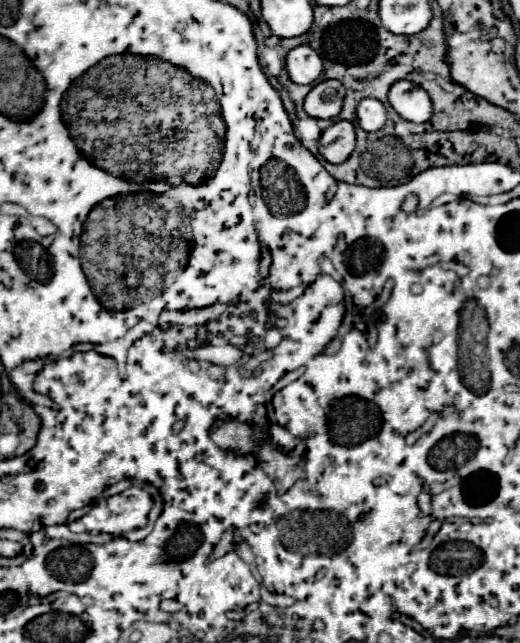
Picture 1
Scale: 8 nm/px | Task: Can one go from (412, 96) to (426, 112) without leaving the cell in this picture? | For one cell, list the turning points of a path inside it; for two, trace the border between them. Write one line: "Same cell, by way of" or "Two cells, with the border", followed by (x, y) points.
Same cell, by way of (421, 103)

